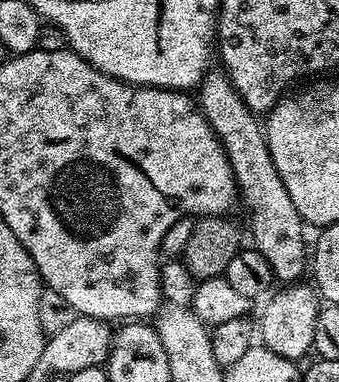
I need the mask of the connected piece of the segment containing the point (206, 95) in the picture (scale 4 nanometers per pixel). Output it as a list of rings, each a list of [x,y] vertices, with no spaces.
[[[224,71],[207,72],[202,84],[196,89],[196,104],[206,116],[206,122],[218,136],[218,142],[226,150],[226,157],[234,171],[234,181],[238,186],[241,204],[246,204],[250,212],[250,233],[254,236],[253,248],[268,259],[275,278],[282,283],[294,283],[302,272],[308,269],[308,241],[302,234],[304,222],[300,211],[288,196],[288,187],[284,187],[284,179],[280,179],[280,171],[276,171],[276,163],[272,163],[270,149],[266,145],[266,135],[259,114],[254,113],[240,99],[234,90],[230,76]]]

